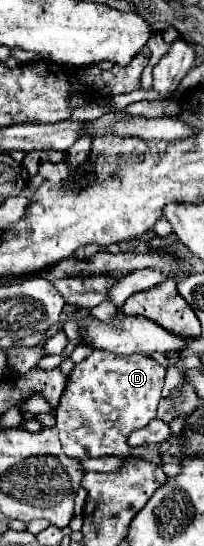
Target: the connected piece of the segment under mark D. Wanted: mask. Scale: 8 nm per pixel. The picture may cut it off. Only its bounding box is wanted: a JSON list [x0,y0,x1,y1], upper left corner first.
[56,350,166,458]

